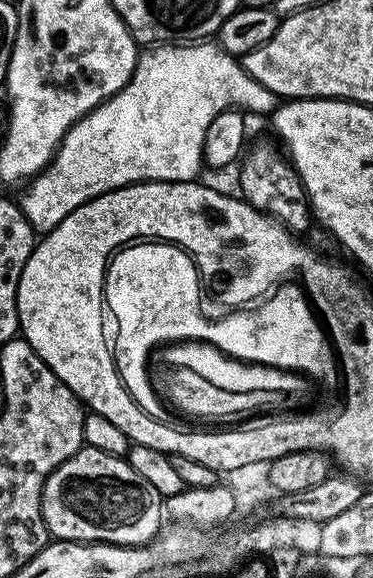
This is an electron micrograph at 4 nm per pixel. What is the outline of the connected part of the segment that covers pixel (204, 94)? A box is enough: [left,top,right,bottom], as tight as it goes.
[20,41,279,233]

